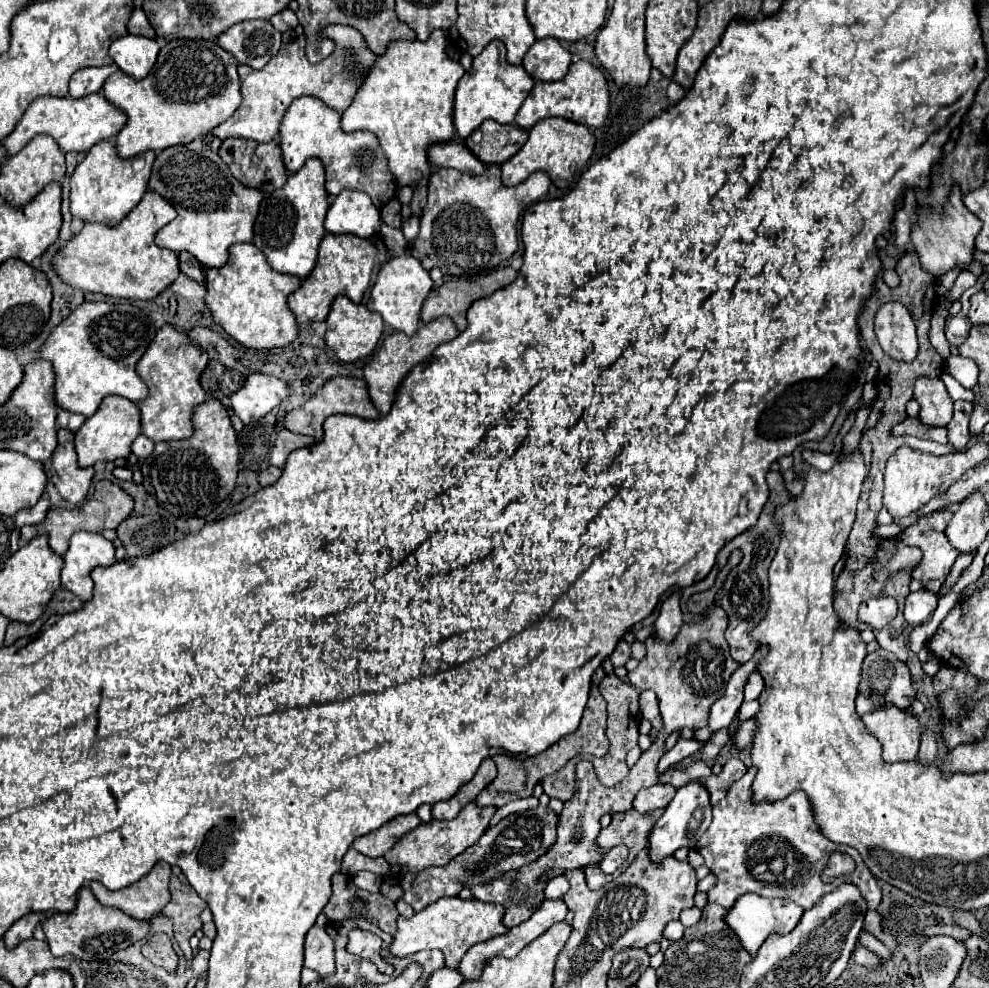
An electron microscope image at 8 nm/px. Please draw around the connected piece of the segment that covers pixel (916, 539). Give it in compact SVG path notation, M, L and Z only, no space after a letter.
M943 508L943 510L937 510L935 514L929 514L929 516L919 518L917 524L909 526L909 528L901 534L901 542L905 542L907 546L917 546L917 548L923 550L923 568L915 568L915 570L911 572L911 576L917 578L919 582L923 582L923 586L925 586L927 590L931 590L931 592L939 592L941 584L945 582L947 574L949 574L951 568L953 568L955 558L959 556L959 554L955 554L955 548L951 546L951 542L949 542L947 536L945 536L945 528L947 528L947 524L951 522L951 518L953 518L953 512L951 512L949 508Z

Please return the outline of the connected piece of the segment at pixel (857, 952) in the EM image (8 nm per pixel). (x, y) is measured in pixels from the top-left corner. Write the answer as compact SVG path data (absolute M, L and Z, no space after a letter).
M855 946L853 954L851 954L851 962L861 964L861 966L867 966L867 968L877 968L877 966L881 964L881 958L875 956L873 952L869 952L869 950L863 948L863 946Z

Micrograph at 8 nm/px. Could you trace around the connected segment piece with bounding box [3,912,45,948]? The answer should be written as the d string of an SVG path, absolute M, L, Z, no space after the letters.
M31 912L31 914L19 918L19 920L5 932L5 936L3 936L7 948L19 944L19 940L31 938L35 926L37 926L39 922L43 922L43 920L45 920L45 914L43 914L43 912Z

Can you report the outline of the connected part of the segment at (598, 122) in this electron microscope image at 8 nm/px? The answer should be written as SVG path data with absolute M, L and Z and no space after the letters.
M579 60L569 66L569 72L563 80L557 82L535 82L531 94L523 102L523 106L517 112L515 124L529 130L533 124L537 124L543 118L549 116L563 116L567 120L587 124L589 128L599 128L605 124L609 114L609 88L605 74L593 66L587 60Z

